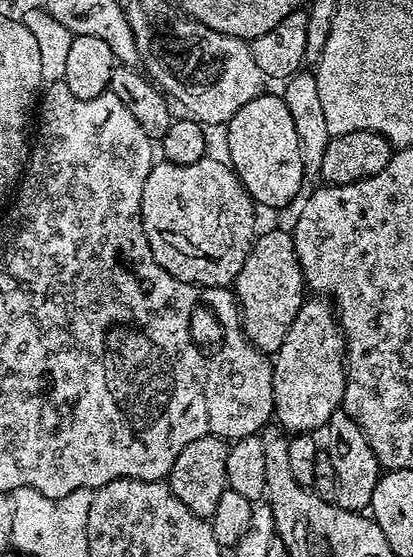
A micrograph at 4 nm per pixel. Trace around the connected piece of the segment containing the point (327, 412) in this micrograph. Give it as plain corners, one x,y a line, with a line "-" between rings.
310,299
292,318
280,350
272,356
274,416
290,434
314,434
317,428
325,429
332,414
341,409
346,385
346,339
338,327
337,315
325,299

